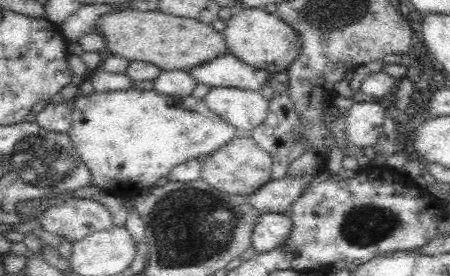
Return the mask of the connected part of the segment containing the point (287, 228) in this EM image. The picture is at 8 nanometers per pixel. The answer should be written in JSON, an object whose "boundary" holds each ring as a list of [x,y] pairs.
{"boundary":[[[284,213],[262,214],[251,233],[251,245],[258,253],[283,245],[292,230],[292,221]]]}

